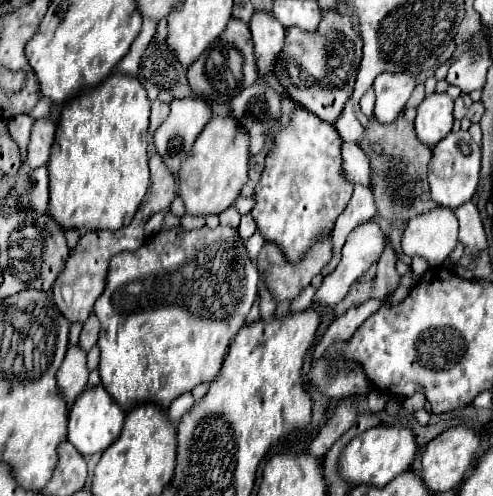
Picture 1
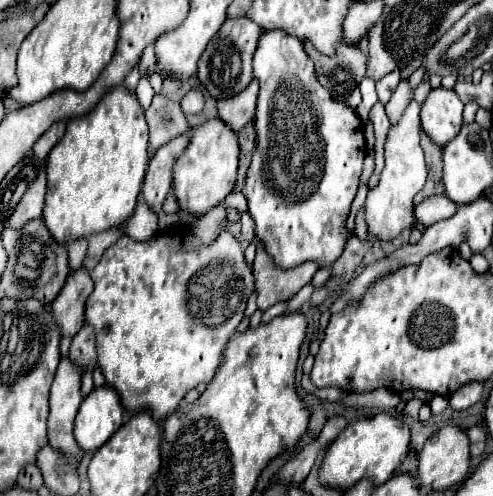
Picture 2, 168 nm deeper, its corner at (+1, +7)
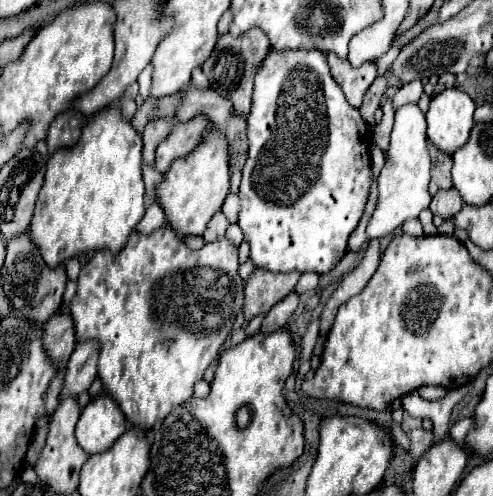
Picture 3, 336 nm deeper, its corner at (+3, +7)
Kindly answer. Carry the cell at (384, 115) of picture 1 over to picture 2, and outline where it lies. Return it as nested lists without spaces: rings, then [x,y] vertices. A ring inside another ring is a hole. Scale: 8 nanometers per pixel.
[[[394,70],[394,72],[386,74],[382,80],[378,80],[378,82],[376,82],[378,100],[380,100],[382,104],[386,104],[386,102],[390,100],[390,96],[392,96],[392,92],[396,90],[398,82],[400,82],[400,70]]]

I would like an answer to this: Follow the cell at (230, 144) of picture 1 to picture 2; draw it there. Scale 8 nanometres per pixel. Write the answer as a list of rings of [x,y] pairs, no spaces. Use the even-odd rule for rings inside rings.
[[[214,118],[188,132],[190,144],[184,154],[174,164],[174,194],[182,210],[194,214],[206,214],[210,208],[224,202],[224,198],[234,190],[238,172],[238,138],[228,124]]]

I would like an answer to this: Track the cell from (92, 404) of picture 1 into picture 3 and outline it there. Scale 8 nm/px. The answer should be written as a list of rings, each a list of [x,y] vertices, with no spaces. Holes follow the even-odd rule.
[[[104,394],[82,410],[76,424],[76,438],[88,454],[98,454],[106,452],[124,430],[128,430],[124,412],[120,412],[120,406]]]

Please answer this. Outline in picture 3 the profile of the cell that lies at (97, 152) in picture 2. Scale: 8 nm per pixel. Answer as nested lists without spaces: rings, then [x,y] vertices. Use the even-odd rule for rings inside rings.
[[[106,108],[84,126],[76,146],[50,156],[30,236],[50,268],[94,250],[108,250],[116,256],[144,212],[142,138],[132,124],[122,120],[118,108]]]

